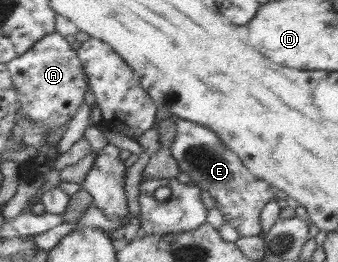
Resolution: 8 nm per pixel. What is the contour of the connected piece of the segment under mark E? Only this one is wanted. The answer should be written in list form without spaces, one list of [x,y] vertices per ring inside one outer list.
[[[178,119],[175,139],[169,150],[180,171],[190,177],[191,184],[210,193],[217,208],[224,214],[226,223],[234,227],[241,237],[261,232],[260,212],[266,203],[274,199],[276,190],[268,182],[252,175],[240,158],[214,132],[192,121]]]

